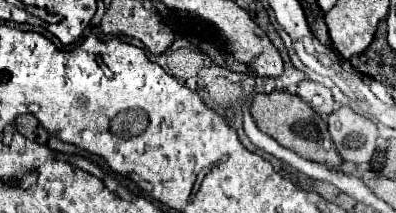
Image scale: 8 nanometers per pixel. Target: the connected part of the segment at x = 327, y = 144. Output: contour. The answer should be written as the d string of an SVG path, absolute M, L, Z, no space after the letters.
M274 90L270 94L256 94L250 104L250 114L252 114L258 130L272 136L278 144L286 146L288 150L292 150L308 160L326 164L330 168L340 168L342 158L338 158L338 152L334 150L326 122L300 96L290 94L286 90Z

